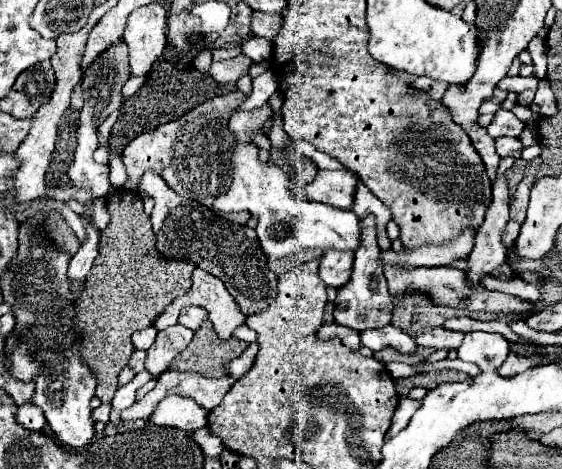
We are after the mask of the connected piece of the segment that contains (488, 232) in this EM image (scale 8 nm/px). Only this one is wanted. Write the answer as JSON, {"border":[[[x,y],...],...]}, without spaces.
{"border":[[[502,158],[500,160],[500,174],[496,176],[496,180],[492,182],[492,204],[486,212],[486,218],[482,222],[482,226],[478,228],[476,232],[476,238],[474,238],[474,250],[470,252],[468,256],[468,264],[470,264],[470,270],[468,270],[468,280],[472,284],[478,284],[480,282],[480,276],[482,274],[490,274],[494,272],[498,266],[502,266],[506,262],[506,244],[502,240],[504,236],[504,230],[506,230],[506,224],[508,224],[508,202],[510,202],[510,196],[508,196],[508,184],[506,184],[506,178],[504,178],[504,172],[514,164],[516,160],[514,158]]]}

